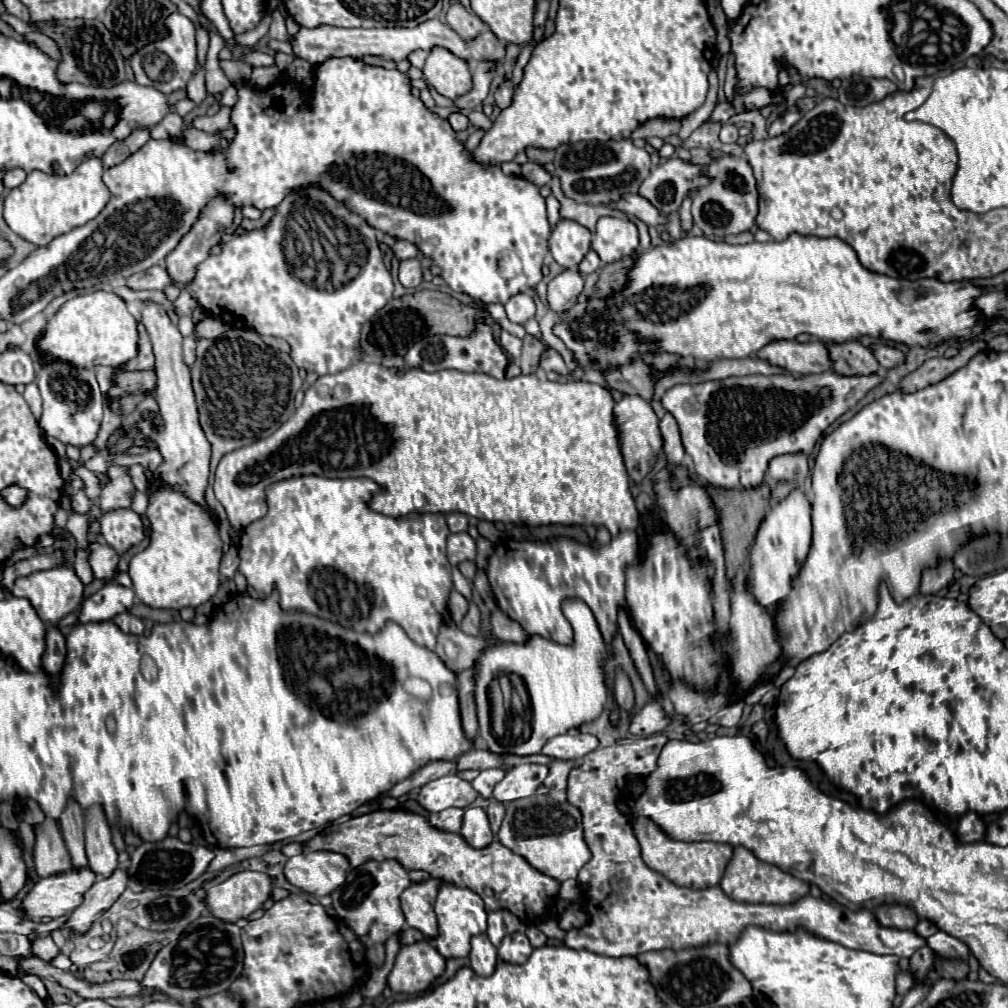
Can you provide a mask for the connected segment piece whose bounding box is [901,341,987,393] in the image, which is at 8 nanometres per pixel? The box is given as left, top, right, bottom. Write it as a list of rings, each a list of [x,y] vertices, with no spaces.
[[[975,341],[975,343],[969,343],[965,345],[953,359],[945,359],[945,357],[937,357],[937,359],[929,359],[925,361],[915,373],[909,373],[903,381],[901,381],[901,391],[905,393],[913,393],[913,391],[919,391],[927,385],[933,385],[933,383],[939,383],[941,379],[949,377],[951,373],[955,373],[957,369],[961,369],[963,365],[969,363],[969,359],[973,355],[977,355],[979,351],[987,349],[987,343],[985,341]]]

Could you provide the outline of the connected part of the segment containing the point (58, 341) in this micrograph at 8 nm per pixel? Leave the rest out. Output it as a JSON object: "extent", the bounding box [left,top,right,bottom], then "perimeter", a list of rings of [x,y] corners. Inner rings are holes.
{"extent":[35,291,137,369],"perimeter":[[[95,291],[77,295],[61,305],[39,335],[35,343],[35,357],[43,365],[65,361],[79,369],[91,369],[95,365],[117,367],[137,355],[137,339],[137,319],[127,311],[125,301],[115,293]]]}

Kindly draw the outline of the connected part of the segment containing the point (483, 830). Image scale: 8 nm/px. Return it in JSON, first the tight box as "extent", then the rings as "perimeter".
{"extent":[461,807,493,849],"perimeter":[[[467,807],[465,809],[461,835],[475,849],[483,849],[493,841],[493,833],[491,833],[491,827],[489,827],[487,813],[481,807]]]}

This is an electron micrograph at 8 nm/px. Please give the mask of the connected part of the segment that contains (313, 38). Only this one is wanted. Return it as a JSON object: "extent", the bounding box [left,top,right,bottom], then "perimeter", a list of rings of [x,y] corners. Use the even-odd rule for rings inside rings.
{"extent":[289,19,505,67],"perimeter":[[[429,19],[427,23],[421,23],[419,27],[413,27],[413,29],[403,29],[403,27],[393,27],[393,29],[345,29],[345,27],[331,27],[331,25],[319,25],[319,27],[313,27],[313,29],[301,27],[293,37],[289,37],[289,43],[293,47],[295,57],[309,61],[313,67],[323,63],[323,59],[335,57],[335,55],[339,55],[339,57],[381,55],[381,57],[391,59],[391,61],[401,61],[415,49],[431,51],[433,47],[445,47],[465,61],[467,59],[477,59],[477,61],[491,59],[497,65],[501,65],[501,61],[505,57],[505,47],[499,43],[499,39],[491,31],[485,31],[483,35],[479,35],[473,41],[465,41],[447,23],[441,23],[439,19]]]}

